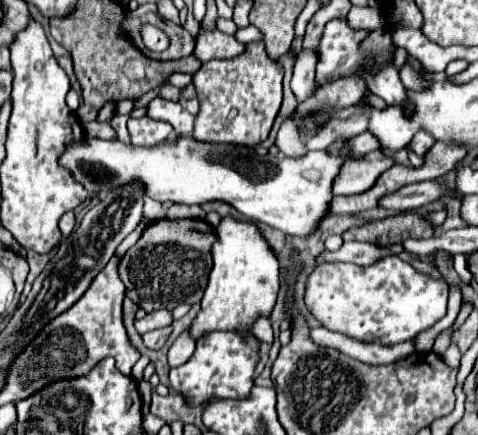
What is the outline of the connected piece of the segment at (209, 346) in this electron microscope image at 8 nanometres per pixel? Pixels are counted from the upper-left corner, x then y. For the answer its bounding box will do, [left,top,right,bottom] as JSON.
[169,330,259,406]

